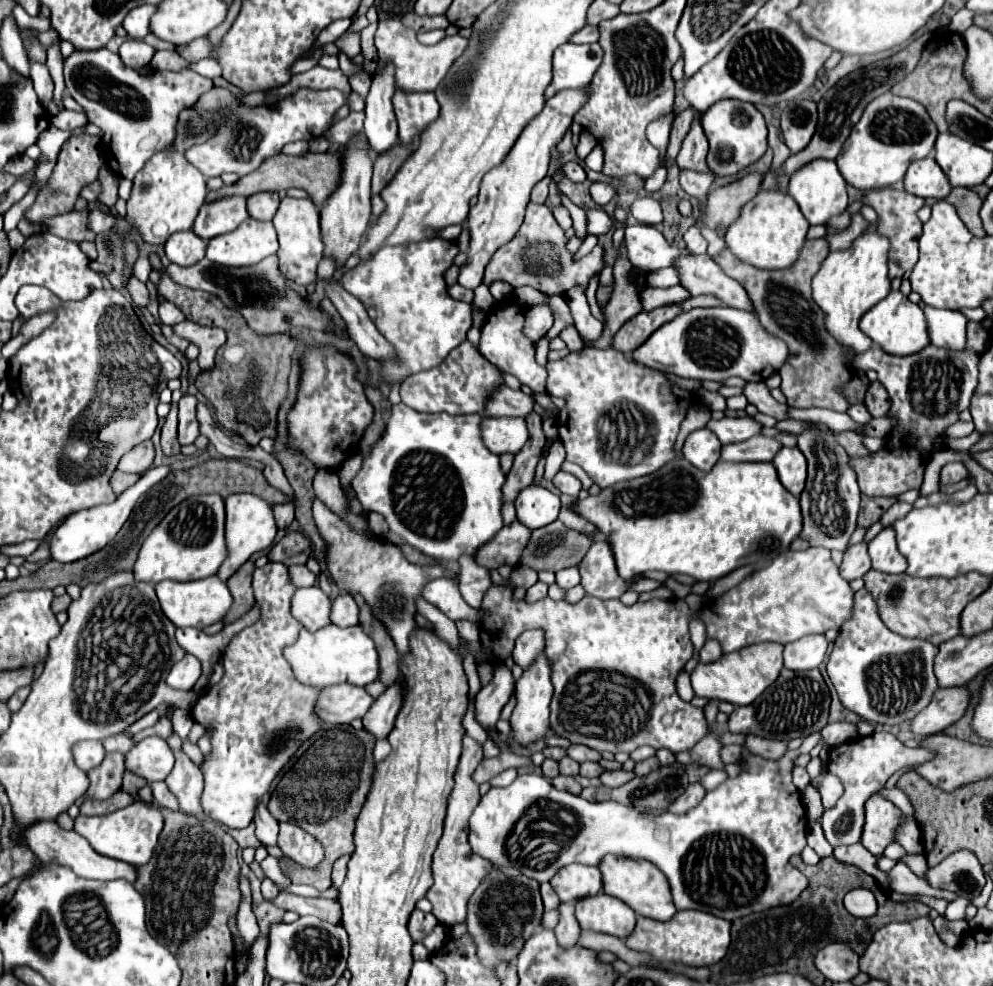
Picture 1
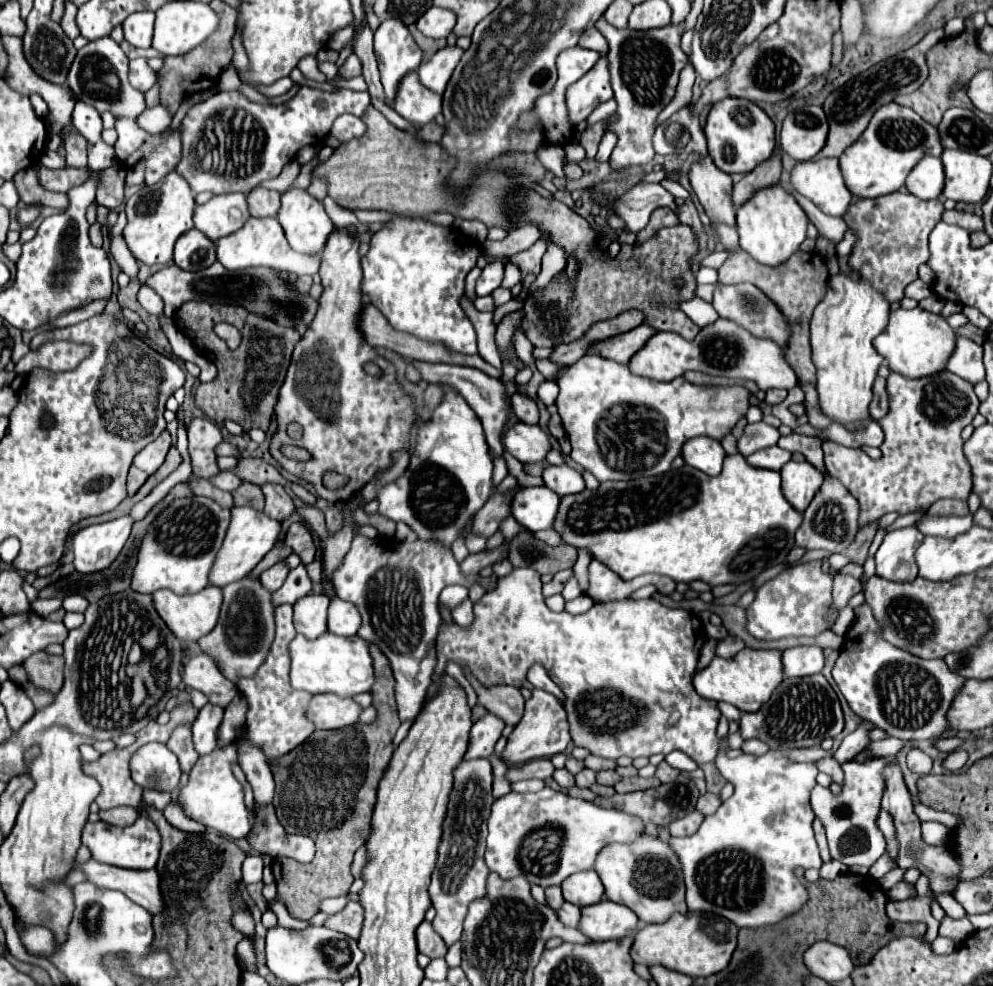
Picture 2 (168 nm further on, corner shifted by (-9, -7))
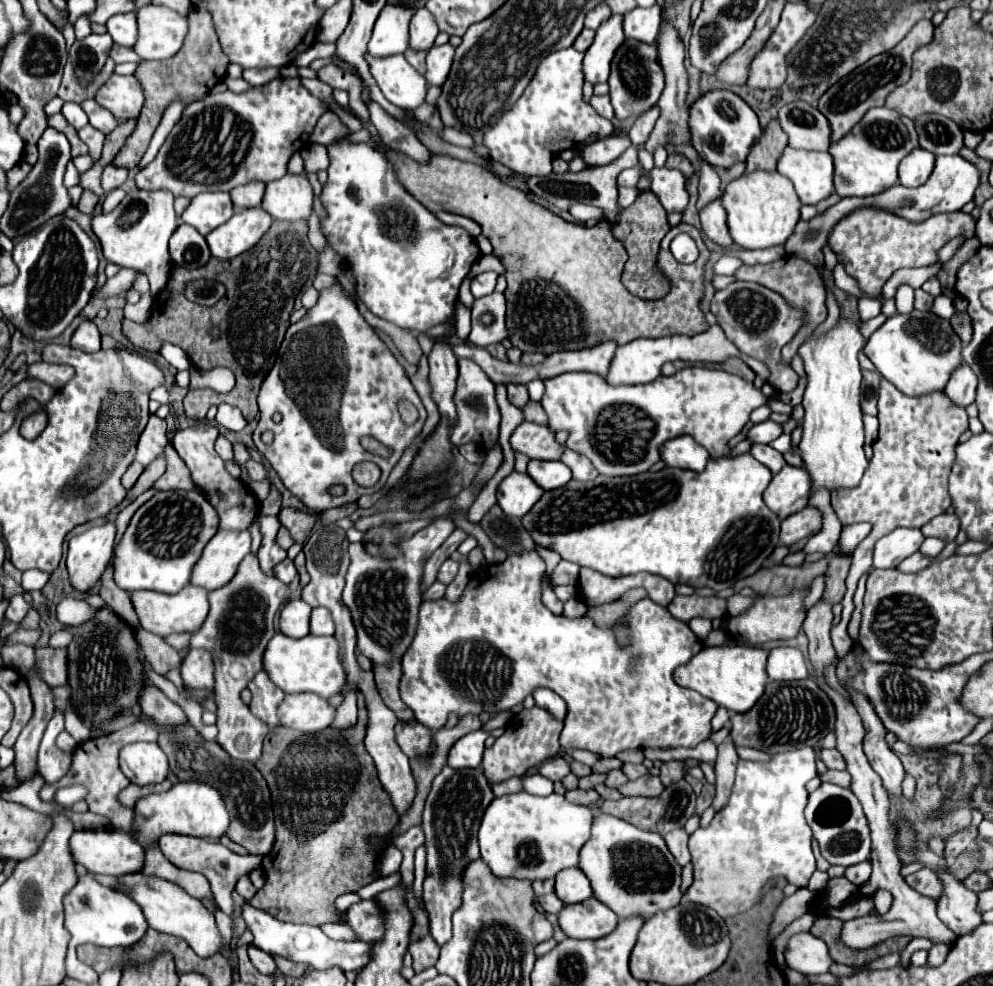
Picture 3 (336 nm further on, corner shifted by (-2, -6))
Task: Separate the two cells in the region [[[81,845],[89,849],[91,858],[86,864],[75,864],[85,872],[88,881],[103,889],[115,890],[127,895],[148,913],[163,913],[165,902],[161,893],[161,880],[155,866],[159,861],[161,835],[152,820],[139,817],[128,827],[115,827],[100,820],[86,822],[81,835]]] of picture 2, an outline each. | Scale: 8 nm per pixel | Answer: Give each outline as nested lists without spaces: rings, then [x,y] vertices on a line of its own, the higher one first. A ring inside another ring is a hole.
[[[139,817],[128,827],[115,827],[100,820],[86,822],[81,835],[81,845],[89,849],[91,858],[98,863],[124,869],[148,870],[155,868],[159,861],[161,835],[152,820]]]
[[[89,858],[86,864],[75,864],[85,872],[88,881],[103,889],[115,890],[127,895],[130,900],[141,905],[148,913],[163,913],[165,902],[161,893],[161,880],[157,869],[124,869],[98,863]]]

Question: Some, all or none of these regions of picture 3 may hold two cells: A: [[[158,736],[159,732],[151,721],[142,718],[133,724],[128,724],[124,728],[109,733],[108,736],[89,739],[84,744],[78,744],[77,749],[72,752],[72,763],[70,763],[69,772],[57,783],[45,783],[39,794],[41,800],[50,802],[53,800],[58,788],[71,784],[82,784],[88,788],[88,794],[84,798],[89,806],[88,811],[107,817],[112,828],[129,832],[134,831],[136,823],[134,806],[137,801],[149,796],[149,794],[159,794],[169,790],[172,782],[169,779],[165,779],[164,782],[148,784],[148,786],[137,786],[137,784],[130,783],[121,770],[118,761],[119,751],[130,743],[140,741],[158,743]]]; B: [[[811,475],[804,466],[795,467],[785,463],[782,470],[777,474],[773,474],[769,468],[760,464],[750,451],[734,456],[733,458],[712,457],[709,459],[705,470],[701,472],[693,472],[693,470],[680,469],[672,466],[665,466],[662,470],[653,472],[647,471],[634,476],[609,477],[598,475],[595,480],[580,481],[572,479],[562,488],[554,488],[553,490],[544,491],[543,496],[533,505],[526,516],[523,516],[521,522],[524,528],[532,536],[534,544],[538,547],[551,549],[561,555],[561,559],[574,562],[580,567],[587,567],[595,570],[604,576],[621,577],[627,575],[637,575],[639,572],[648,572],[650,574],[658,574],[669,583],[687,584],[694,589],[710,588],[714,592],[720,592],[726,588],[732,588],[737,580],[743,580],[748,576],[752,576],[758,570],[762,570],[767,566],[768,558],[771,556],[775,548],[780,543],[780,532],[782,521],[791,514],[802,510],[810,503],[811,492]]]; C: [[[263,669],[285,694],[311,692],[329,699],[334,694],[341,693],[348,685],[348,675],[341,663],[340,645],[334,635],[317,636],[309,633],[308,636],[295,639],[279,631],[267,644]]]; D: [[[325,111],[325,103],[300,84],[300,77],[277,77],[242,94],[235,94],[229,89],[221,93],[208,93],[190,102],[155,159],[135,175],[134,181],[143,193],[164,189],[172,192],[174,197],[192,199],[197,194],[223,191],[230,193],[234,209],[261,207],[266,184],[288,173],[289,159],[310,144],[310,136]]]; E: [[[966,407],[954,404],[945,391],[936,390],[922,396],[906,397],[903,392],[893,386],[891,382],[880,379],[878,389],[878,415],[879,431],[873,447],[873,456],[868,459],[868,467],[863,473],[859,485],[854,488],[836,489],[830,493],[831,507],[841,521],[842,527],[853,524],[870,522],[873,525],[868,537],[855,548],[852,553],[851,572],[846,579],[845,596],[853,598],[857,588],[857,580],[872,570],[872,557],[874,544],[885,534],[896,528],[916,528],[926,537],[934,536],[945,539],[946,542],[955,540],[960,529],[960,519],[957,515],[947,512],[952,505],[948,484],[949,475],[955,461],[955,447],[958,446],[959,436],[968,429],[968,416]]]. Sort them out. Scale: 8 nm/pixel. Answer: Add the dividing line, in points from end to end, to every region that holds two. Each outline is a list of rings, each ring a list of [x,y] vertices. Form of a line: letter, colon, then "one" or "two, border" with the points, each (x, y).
A: two, border (129, 782), (117, 796), (123, 804), (133, 807)
B: two, border (774, 475), (766, 486), (762, 498), (782, 520)
C: one
D: two, border (265, 184), (259, 180), (249, 181), (237, 185), (230, 193)
E: two, border (946, 511), (930, 519), (920, 529)

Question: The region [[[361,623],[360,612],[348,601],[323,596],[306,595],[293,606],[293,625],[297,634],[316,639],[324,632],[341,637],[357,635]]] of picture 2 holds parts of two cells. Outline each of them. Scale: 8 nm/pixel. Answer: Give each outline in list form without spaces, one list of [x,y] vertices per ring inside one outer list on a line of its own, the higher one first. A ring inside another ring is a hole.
[[[323,594],[306,595],[293,606],[293,625],[297,634],[316,639],[327,632],[327,611],[330,598]]]
[[[338,596],[330,600],[327,611],[327,632],[341,637],[353,637],[357,635],[360,623],[360,612],[355,605]]]

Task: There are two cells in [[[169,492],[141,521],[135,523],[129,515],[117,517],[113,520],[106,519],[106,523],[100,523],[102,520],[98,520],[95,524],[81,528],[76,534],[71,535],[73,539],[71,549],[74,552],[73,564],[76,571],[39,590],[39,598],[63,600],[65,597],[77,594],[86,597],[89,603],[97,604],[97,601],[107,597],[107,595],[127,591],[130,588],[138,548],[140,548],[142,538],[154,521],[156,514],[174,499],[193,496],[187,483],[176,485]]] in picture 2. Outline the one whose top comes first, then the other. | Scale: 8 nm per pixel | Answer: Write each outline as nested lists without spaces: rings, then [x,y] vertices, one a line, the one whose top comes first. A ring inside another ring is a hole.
[[[180,483],[175,487],[170,489],[165,498],[160,501],[160,503],[156,504],[153,509],[148,513],[148,516],[142,519],[141,521],[133,522],[133,526],[128,536],[128,540],[122,548],[122,551],[118,554],[116,560],[112,562],[112,565],[108,567],[105,571],[100,571],[98,573],[92,574],[82,574],[80,572],[74,572],[56,583],[51,583],[47,585],[46,588],[39,590],[39,598],[40,599],[65,599],[65,597],[72,595],[81,595],[88,599],[88,602],[91,604],[97,604],[97,601],[103,599],[103,597],[107,597],[107,595],[113,595],[115,593],[121,593],[127,591],[130,588],[130,582],[132,577],[132,570],[134,570],[134,564],[136,564],[136,556],[138,554],[138,548],[140,548],[140,543],[142,538],[144,538],[144,534],[148,530],[148,527],[154,521],[156,514],[159,513],[161,509],[164,509],[164,506],[168,506],[171,501],[178,498],[186,498],[193,496],[190,487],[188,487],[187,483]]]
[[[129,515],[106,519],[106,523],[101,521],[71,535],[75,572],[92,574],[105,571],[124,548],[133,526]]]

